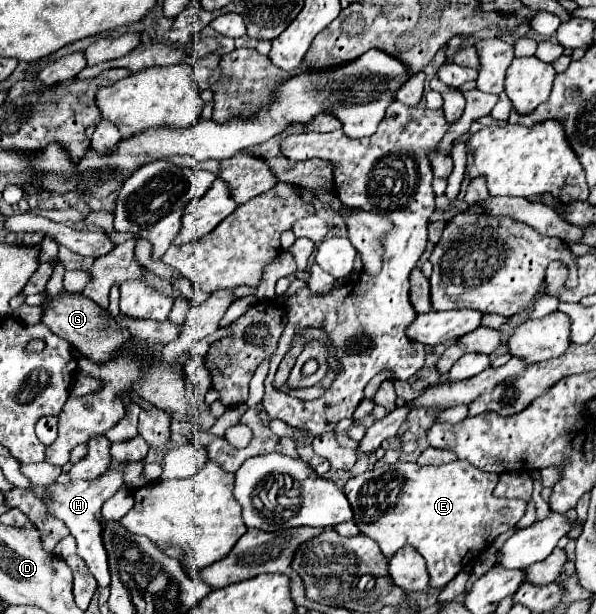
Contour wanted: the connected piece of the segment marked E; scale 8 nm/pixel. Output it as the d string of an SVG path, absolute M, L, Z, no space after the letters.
M453 461L441 467L417 465L417 463L393 463L381 465L373 471L365 471L351 477L345 485L345 495L353 507L355 523L359 531L375 539L387 559L403 545L413 545L427 561L429 585L443 589L461 569L465 569L475 557L479 557L491 543L505 531L513 529L526 511L526 503L519 499L505 499L493 495L499 483L497 473L485 473L467 461Z

